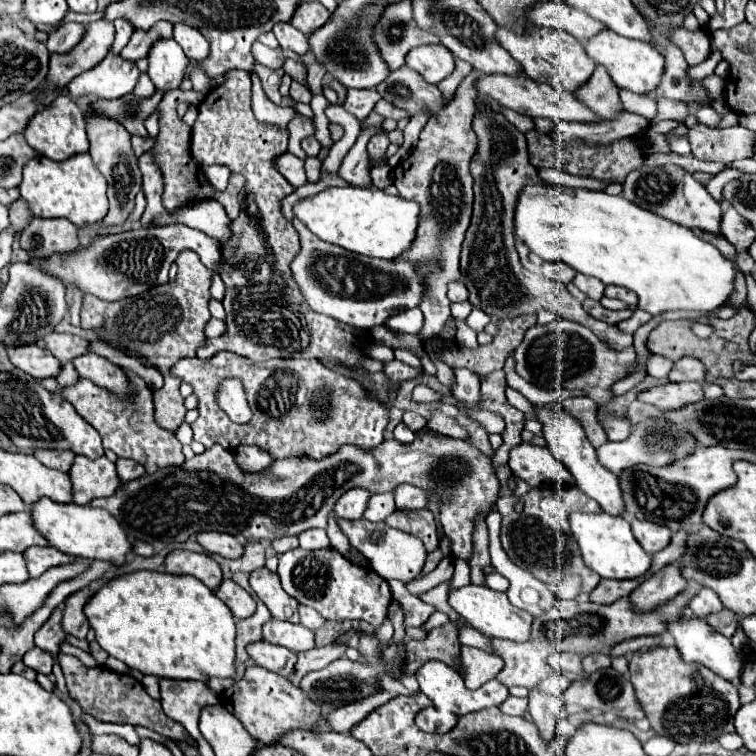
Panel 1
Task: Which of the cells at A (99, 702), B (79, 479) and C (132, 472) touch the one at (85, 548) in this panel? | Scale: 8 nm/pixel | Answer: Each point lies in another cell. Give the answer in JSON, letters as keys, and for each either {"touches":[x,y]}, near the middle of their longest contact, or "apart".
{"A":"apart","B":{"touches":[80,504]},"C":"apart"}

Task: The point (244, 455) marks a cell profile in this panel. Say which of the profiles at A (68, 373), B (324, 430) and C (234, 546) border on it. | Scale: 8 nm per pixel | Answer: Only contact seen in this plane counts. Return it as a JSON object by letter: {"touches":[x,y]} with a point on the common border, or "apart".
{"A":"apart","B":{"touches":[259,447]},"C":"apart"}

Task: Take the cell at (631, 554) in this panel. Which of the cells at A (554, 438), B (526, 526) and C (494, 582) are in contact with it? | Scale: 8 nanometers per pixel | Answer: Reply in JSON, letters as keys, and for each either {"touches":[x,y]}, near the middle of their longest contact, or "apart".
{"A":{"touches":[612,513]},"B":{"touches":[576,541]},"C":"apart"}

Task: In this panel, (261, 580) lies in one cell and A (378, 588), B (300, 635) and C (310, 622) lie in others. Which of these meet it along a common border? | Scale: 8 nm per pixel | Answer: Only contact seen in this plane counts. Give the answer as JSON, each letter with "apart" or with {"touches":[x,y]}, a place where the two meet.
{"A":{"touches":[285,590]},"B":{"touches":[285,620]},"C":{"touches":[297,613]}}

